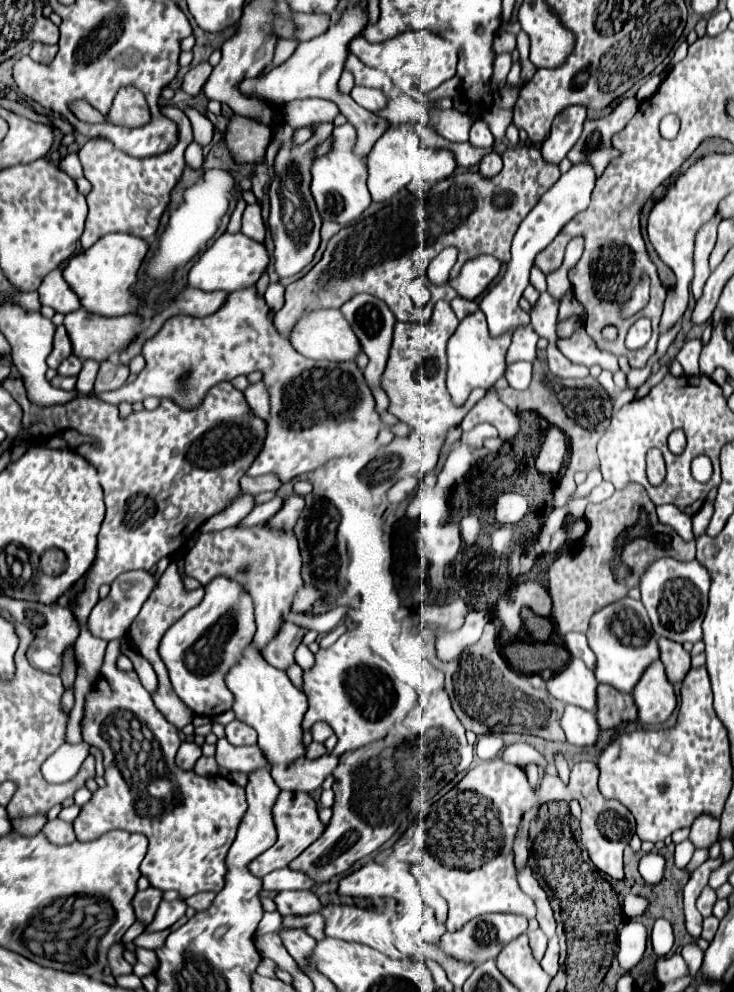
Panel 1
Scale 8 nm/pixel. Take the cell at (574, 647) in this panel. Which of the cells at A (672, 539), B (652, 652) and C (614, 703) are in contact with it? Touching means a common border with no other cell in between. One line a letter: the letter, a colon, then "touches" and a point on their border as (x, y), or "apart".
A: touches (572, 631)
B: touches (591, 650)
C: apart

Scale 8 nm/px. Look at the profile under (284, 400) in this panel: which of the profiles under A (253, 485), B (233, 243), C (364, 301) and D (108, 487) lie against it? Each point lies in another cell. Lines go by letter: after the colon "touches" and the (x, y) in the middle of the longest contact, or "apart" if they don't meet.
A: touches (266, 474)
B: touches (241, 289)
C: touches (365, 379)
D: touches (260, 448)

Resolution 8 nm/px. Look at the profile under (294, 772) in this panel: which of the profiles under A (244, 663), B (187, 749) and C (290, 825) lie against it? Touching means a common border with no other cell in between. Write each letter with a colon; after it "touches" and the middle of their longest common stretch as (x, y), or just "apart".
A: touches (288, 762)
B: apart
C: touches (295, 791)

